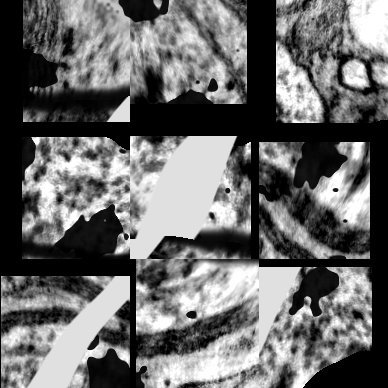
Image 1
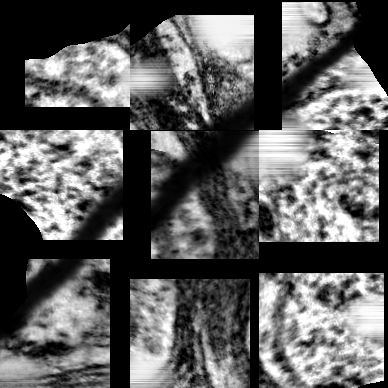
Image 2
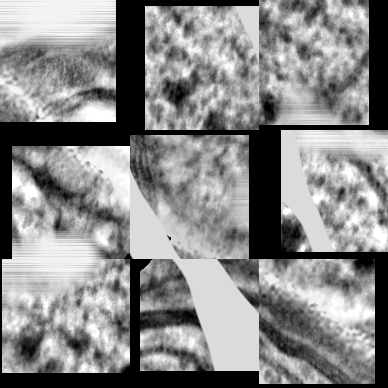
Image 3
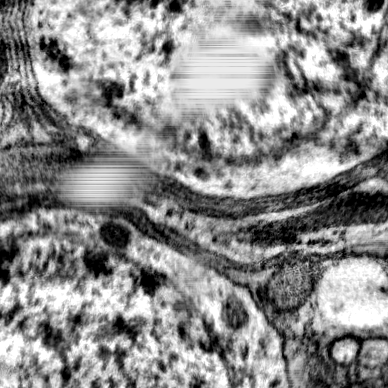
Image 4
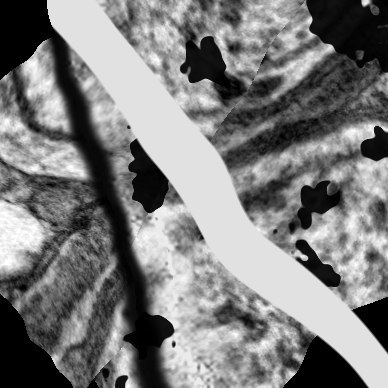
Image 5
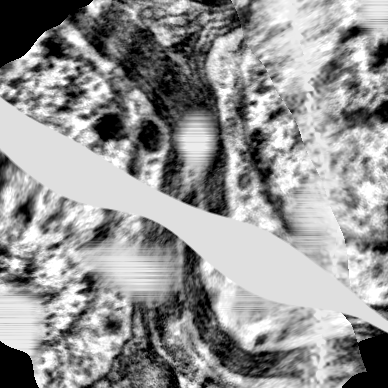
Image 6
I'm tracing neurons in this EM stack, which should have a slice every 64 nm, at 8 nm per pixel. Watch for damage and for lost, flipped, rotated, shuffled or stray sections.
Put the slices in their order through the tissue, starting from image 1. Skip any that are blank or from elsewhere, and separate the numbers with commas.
1, 3, 5, 6, 4, 2

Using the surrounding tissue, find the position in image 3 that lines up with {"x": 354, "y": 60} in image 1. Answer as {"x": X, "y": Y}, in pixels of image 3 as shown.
{"x": 105, "y": 217}

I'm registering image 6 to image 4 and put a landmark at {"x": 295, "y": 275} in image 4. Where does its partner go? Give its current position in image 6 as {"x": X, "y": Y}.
{"x": 160, "y": 384}

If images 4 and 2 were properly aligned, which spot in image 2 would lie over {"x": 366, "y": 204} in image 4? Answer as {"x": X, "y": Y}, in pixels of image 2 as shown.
{"x": 141, "y": 57}

